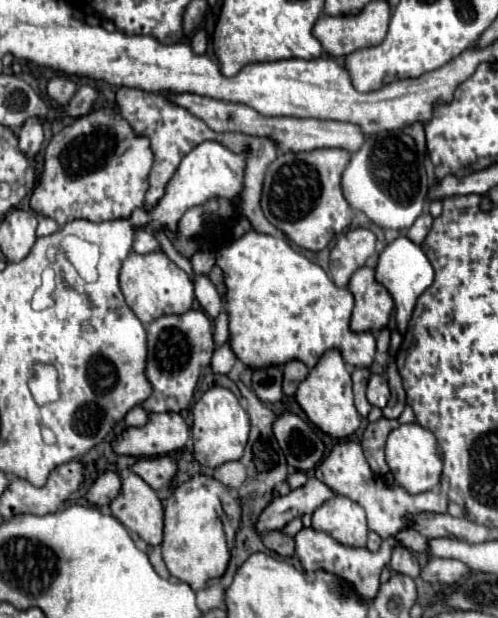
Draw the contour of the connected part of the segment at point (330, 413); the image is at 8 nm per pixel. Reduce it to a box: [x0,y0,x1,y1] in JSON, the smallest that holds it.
[295,350,361,438]

